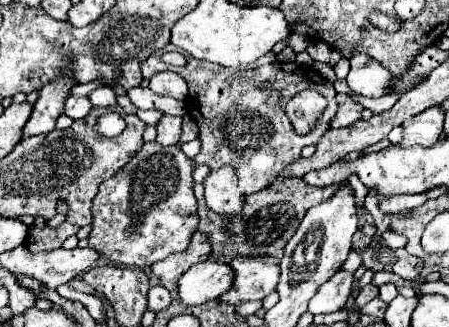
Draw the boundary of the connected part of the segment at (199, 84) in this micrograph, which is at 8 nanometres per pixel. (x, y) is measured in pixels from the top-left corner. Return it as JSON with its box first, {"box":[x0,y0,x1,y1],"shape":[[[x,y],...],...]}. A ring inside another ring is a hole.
{"box":[177,59,337,195],"shape":[[[189,59],[189,71],[177,71],[177,73],[189,85],[189,95],[187,95],[185,105],[187,105],[189,115],[197,121],[197,127],[199,127],[201,151],[195,157],[195,163],[207,165],[209,171],[217,171],[223,165],[235,167],[239,175],[239,187],[245,195],[251,195],[251,193],[257,193],[269,187],[275,175],[281,173],[281,169],[285,169],[285,165],[301,157],[301,149],[305,145],[319,143],[323,133],[329,129],[329,121],[333,119],[333,113],[337,113],[333,85],[327,79],[323,79],[313,67],[287,63],[287,69],[281,71],[275,65],[275,87],[273,89],[281,93],[281,103],[275,107],[269,107],[265,103],[273,89],[267,89],[267,91],[255,89],[259,85],[257,77],[253,77],[249,83],[245,79],[237,79],[239,89],[233,89],[231,87],[233,69],[219,67],[207,61],[197,61],[197,59]],[[301,89],[319,89],[319,93],[325,95],[325,99],[329,101],[327,111],[321,115],[319,125],[315,127],[315,133],[309,133],[305,137],[293,131],[283,111],[285,103]]]}

